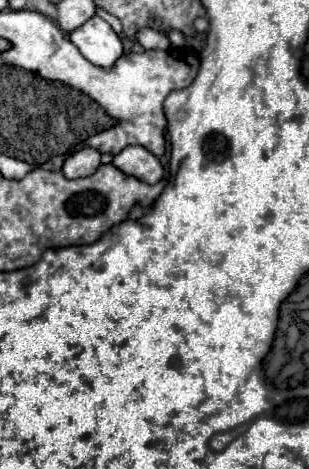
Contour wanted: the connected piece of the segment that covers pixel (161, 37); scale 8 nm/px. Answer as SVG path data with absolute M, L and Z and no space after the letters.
M143 28L137 32L137 40L145 50L167 50L169 48L169 40L165 34L151 30L151 28Z

